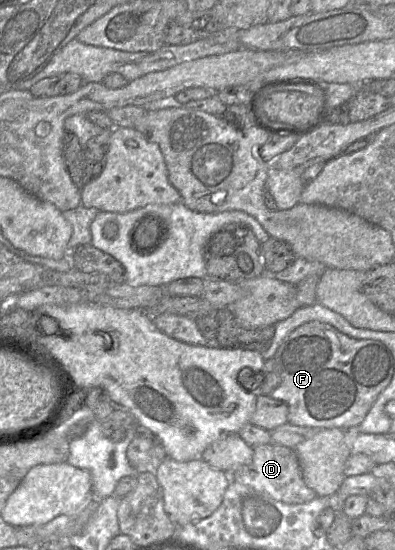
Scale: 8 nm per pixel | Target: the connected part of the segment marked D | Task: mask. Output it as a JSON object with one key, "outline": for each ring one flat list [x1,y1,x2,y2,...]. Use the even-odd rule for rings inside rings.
{"outline":[[264,444,252,448,251,461,232,473,227,473,230,481,248,486,286,504,304,504,317,498,315,491,305,484,298,457,292,449,276,444]]}

